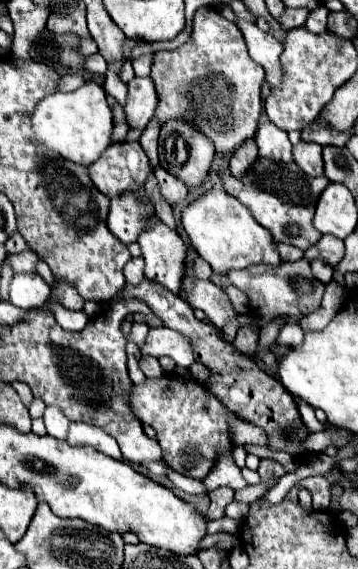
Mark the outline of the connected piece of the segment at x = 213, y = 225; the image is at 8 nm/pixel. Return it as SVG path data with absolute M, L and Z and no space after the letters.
M223 189L205 191L193 203L183 205L181 209L181 225L189 237L193 249L213 267L217 273L227 273L231 269L245 269L255 263L271 263L279 265L281 257L273 249L275 241L271 233L261 227L251 211L233 195Z

